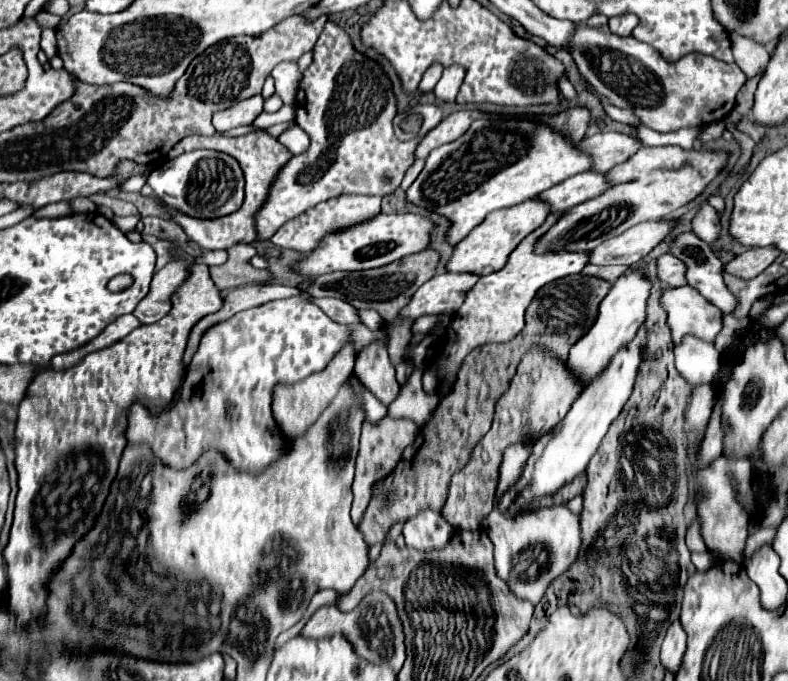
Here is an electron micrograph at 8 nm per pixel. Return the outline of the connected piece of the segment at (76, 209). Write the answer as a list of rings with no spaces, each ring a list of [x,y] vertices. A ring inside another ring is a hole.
[[[77,197],[77,199],[71,199],[69,201],[71,205],[71,213],[93,213],[97,209],[97,205],[89,199],[83,199],[83,197]]]

